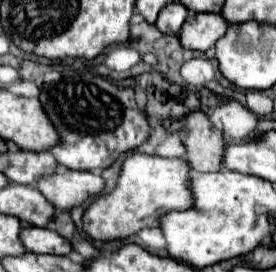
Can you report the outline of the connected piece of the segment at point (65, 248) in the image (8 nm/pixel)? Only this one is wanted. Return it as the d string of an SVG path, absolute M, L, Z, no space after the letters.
M37 226L23 228L21 240L23 240L25 248L29 252L35 252L35 254L59 254L59 256L67 256L73 250L69 240L65 240L55 230L49 230L49 228L37 228Z

